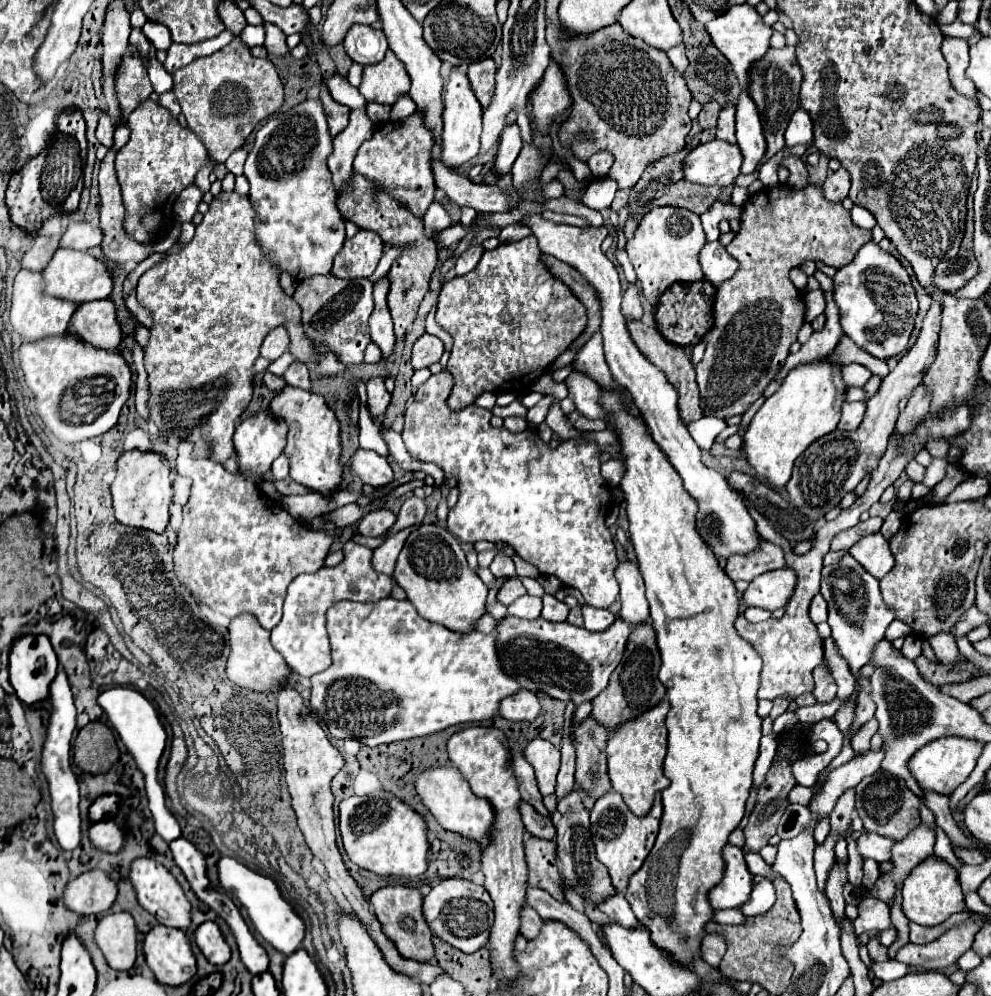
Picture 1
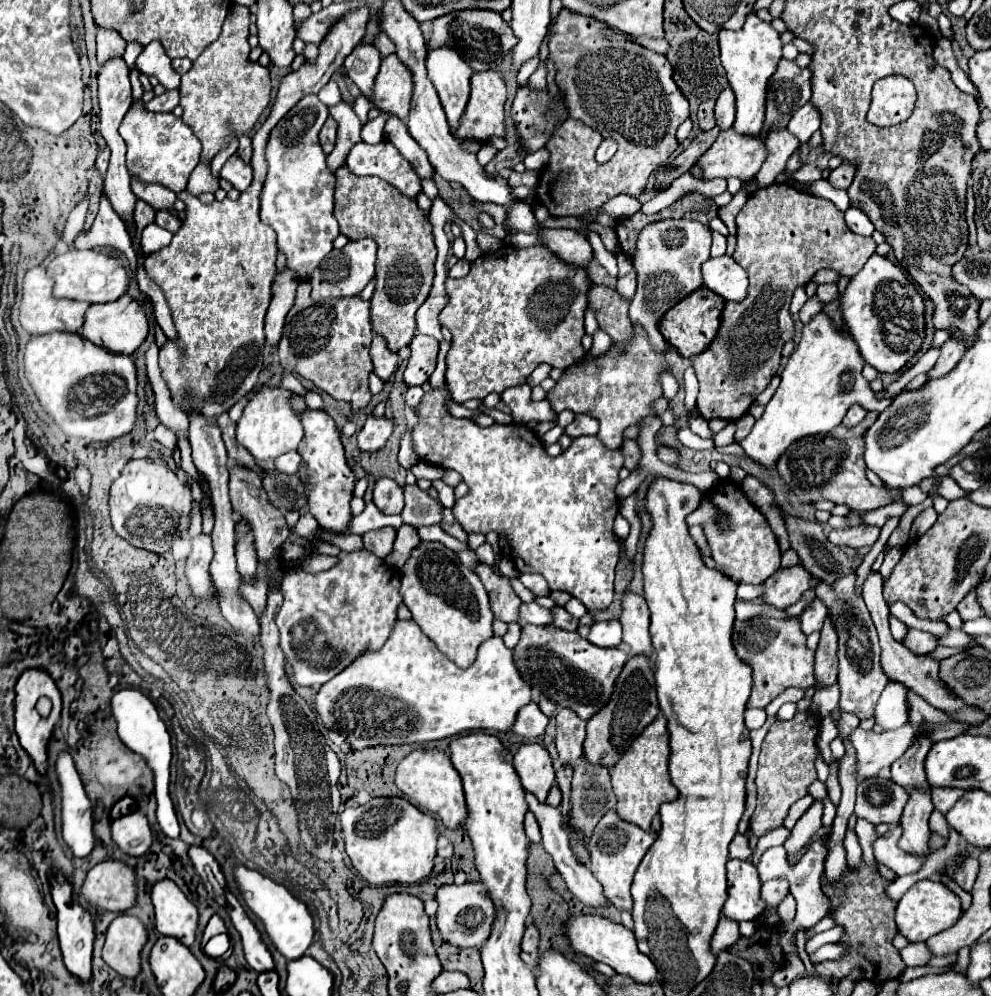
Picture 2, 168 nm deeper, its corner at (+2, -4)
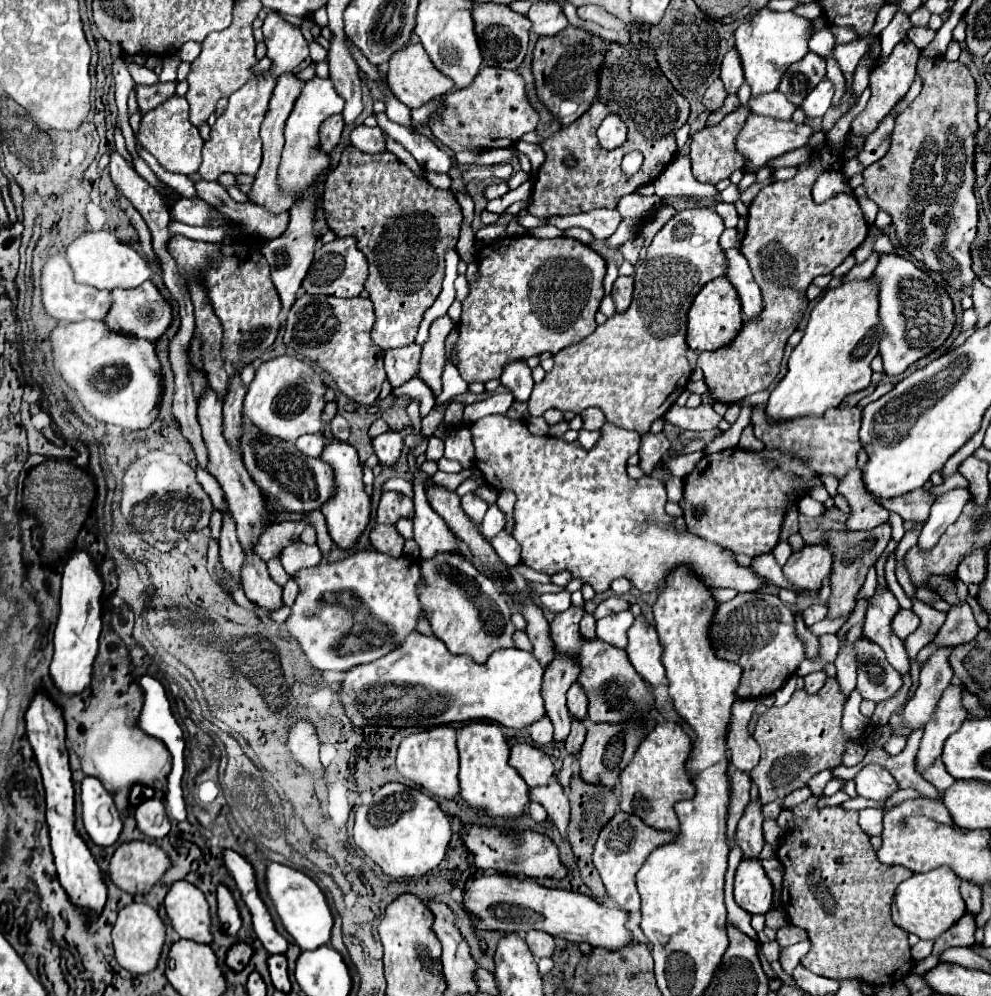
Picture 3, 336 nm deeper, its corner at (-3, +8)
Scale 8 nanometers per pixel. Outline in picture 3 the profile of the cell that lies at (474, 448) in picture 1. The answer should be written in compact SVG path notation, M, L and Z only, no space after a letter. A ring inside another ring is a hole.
M487 415L487 417L471 423L471 425L469 425L469 431L471 431L471 435L473 435L473 445L475 445L475 463L477 463L479 471L483 473L485 483L491 485L491 487L495 487L497 491L507 489L507 491L513 491L513 493L517 495L517 503L515 503L517 541L519 541L519 545L521 545L521 561L523 561L525 565L529 565L531 569L535 569L535 571L539 571L539 573L545 573L545 575L555 575L555 573L559 573L559 571L569 571L573 579L581 579L581 581L589 583L589 585L595 589L595 593L605 593L605 591L609 591L609 589L611 589L611 583L613 583L617 577L627 577L627 579L631 579L633 587L637 587L639 591L645 591L645 593L647 593L647 591L653 591L653 589L657 589L657 587L661 585L661 581L667 577L667 573L669 573L671 569L675 569L677 565L689 565L689 567L691 567L697 575L701 575L701 577L705 579L705 583L711 585L711 587L731 587L731 589L737 589L739 593L743 593L743 591L757 591L757 589L761 589L761 587L765 585L763 579L757 577L749 567L737 565L737 563L733 561L731 551L723 549L721 545L709 543L709 541L705 541L705 539L701 539L701 537L697 537L697 535L691 535L691 533L675 533L673 527L671 527L673 517L669 517L669 515L665 513L667 493L665 493L665 487L663 487L663 483L661 483L659 479L655 479L655 477L641 477L641 479L633 481L633 479L627 477L627 473L625 473L627 459L629 459L627 453L637 453L637 451L639 451L639 439L641 439L641 435L637 435L637 431L627 431L627 429L621 429L621 427L617 427L617 425L613 425L613 423L605 423L603 429L601 429L599 441L597 441L589 451L583 449L583 447L579 445L579 441L567 443L567 441L563 441L563 439L549 437L549 435L543 435L543 437L541 437L541 435L533 435L533 433L529 433L525 421L521 421L521 419L509 419L507 415Z

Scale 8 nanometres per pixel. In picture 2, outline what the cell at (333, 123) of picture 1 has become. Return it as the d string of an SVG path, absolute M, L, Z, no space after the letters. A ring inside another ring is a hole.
M328 117L326 123L324 123L324 127L322 127L322 131L320 131L320 145L322 145L322 149L324 149L326 155L330 155L330 151L334 149L334 143L336 143L336 129L338 129L336 121L334 121L332 117Z

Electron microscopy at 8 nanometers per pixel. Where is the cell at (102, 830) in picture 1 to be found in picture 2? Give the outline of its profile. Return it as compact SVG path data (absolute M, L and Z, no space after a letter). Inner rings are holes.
M134 811L130 815L112 821L112 839L124 853L140 857L152 847L154 835L146 815Z

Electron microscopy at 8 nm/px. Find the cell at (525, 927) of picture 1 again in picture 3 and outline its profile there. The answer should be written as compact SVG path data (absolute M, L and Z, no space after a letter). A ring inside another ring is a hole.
M529 931L527 937L525 937L531 953L535 955L535 959L541 959L541 957L551 957L553 955L553 949L555 949L555 943L553 943L553 937L547 935L547 933L541 933L541 931Z

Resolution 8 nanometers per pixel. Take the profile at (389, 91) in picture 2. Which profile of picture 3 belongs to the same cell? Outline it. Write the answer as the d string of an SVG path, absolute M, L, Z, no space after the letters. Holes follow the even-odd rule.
M421 43L407 45L407 49L401 49L399 53L393 53L393 57L389 59L387 83L389 83L389 89L393 91L393 95L399 101L403 101L409 109L417 109L417 107L425 105L431 97L443 95L443 93L453 89L453 81L447 79L443 73L439 73L435 69L435 65L429 61Z

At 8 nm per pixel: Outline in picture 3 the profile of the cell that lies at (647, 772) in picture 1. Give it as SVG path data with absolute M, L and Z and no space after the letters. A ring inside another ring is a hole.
M661 721L647 731L645 739L637 747L633 761L621 771L621 811L641 817L655 829L671 829L677 833L677 815L673 803L691 799L695 787L685 773L685 761L691 751L691 737L675 721Z

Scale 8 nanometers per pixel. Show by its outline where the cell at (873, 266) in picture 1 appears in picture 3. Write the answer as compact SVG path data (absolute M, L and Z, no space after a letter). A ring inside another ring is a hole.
M893 253L879 255L873 279L877 283L879 321L883 327L879 355L883 357L885 373L895 377L901 375L911 363L915 363L923 355L943 345L955 325L953 305L945 289L939 287L937 295L937 285L929 277L929 273L921 271L911 261Z

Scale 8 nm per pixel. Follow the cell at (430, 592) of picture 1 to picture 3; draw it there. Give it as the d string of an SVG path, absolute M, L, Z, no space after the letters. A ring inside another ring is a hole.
M453 551L435 553L431 559L419 559L421 581L417 595L427 611L433 635L439 637L447 649L455 655L469 655L475 663L487 661L487 657L503 647L513 647L513 623L511 609L501 595L499 587L485 577L469 557Z

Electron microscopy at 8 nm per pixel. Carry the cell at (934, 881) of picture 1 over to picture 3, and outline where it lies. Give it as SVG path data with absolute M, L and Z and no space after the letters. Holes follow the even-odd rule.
M939 867L927 873L915 873L897 887L897 895L891 907L893 921L907 933L915 933L921 939L937 939L965 913L965 901L959 893L959 885L961 879L949 867Z

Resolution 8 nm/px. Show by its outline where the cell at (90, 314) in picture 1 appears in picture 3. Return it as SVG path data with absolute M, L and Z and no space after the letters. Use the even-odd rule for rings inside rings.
M145 281L135 289L113 289L111 299L113 299L113 305L109 307L109 313L105 315L103 323L117 333L155 341L165 333L165 329L171 323L171 305L161 297L161 293L151 281Z

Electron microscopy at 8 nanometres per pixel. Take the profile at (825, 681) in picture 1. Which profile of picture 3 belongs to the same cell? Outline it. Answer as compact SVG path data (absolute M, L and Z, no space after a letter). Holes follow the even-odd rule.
M883 523L871 531L825 531L825 545L833 553L833 571L829 575L831 581L831 595L829 595L829 619L841 619L847 617L855 607L855 597L865 581L867 569L875 565L877 557L883 553L891 539L891 525Z

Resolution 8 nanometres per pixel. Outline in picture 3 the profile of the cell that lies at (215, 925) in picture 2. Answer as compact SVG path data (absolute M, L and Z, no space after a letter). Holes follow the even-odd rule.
M217 887L217 903L219 903L219 923L229 923L229 935L237 935L239 927L241 927L241 917L237 911L237 905L229 893L227 887Z

